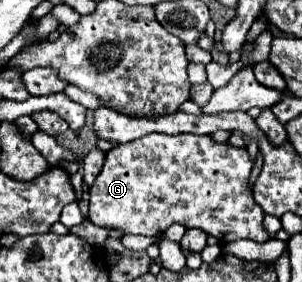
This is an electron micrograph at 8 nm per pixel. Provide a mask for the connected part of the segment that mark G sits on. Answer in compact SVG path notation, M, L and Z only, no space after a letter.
M146 134L106 154L102 172L90 186L88 220L142 236L156 236L170 224L182 224L204 230L222 246L242 238L266 242L270 234L262 224L264 212L252 198L250 170L246 148L218 144L198 134Z

